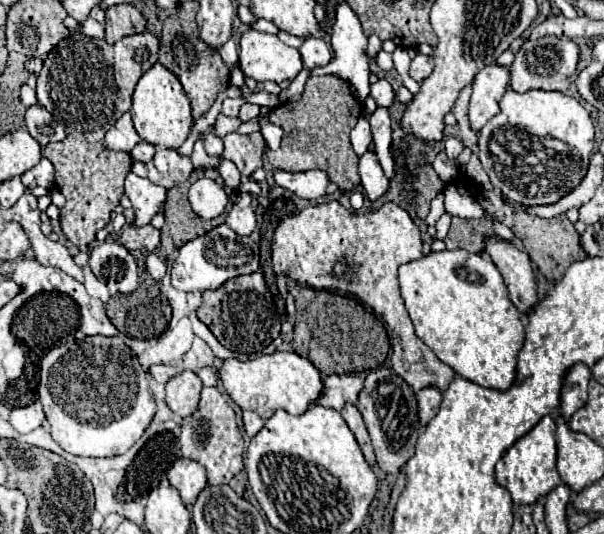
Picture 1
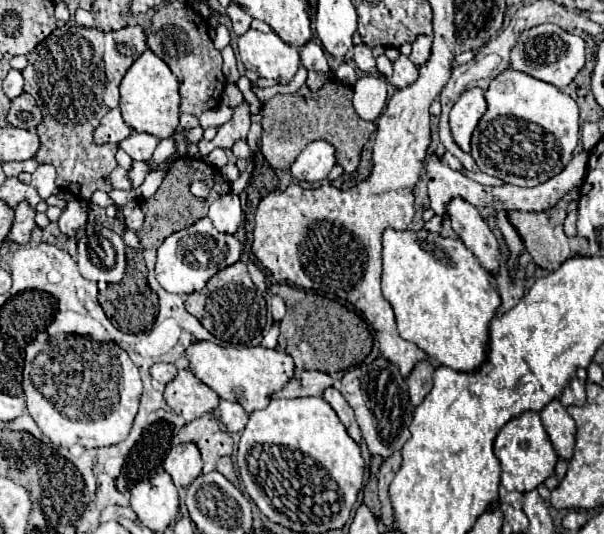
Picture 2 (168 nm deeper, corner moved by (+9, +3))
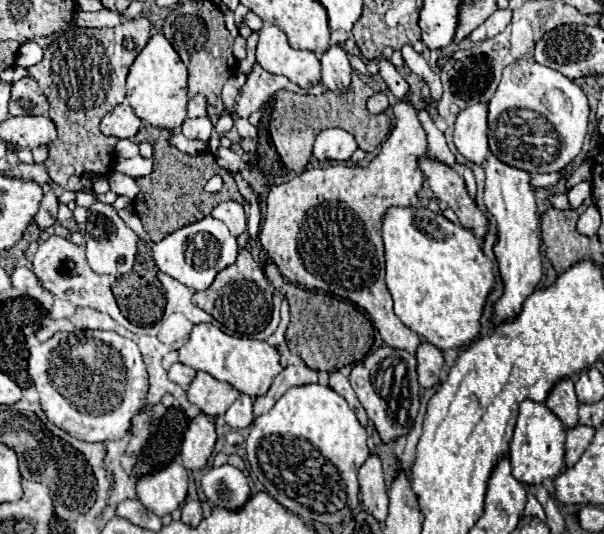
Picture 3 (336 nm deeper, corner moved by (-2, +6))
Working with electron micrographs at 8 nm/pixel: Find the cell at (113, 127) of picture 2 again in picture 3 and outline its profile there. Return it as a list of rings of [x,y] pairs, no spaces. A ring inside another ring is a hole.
[[[128,101],[116,105],[100,123],[100,131],[104,135],[114,135],[118,139],[132,139],[136,137],[142,121],[134,115]]]

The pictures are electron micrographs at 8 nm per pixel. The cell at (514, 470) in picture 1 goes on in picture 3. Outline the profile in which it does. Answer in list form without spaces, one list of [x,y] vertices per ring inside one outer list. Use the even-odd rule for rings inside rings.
[[[522,401],[514,437],[510,441],[512,475],[524,485],[540,485],[544,479],[554,479],[564,467],[564,443],[566,429],[562,421],[544,403]]]

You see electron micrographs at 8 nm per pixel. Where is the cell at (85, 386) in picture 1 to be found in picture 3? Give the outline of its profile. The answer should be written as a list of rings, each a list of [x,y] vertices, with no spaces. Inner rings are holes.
[[[114,331],[56,333],[30,349],[28,375],[40,393],[40,405],[48,421],[86,443],[122,439],[130,431],[134,415],[144,409],[148,393],[148,371],[138,345]]]

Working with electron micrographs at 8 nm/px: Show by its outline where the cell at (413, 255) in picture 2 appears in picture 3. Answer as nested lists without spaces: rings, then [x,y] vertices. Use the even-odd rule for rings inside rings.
[[[392,207],[384,217],[382,237],[386,247],[386,285],[394,299],[394,313],[408,329],[424,337],[440,351],[468,347],[480,333],[480,317],[486,299],[496,287],[494,263],[484,255],[474,233],[424,207]]]

